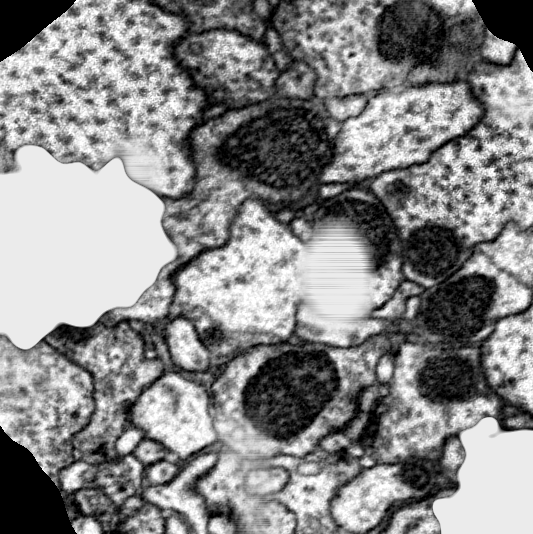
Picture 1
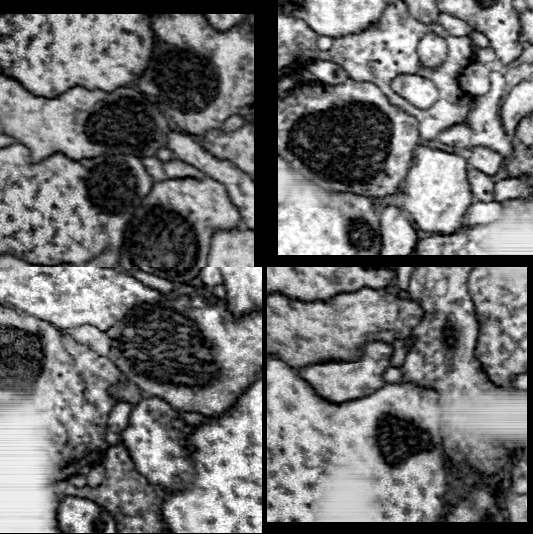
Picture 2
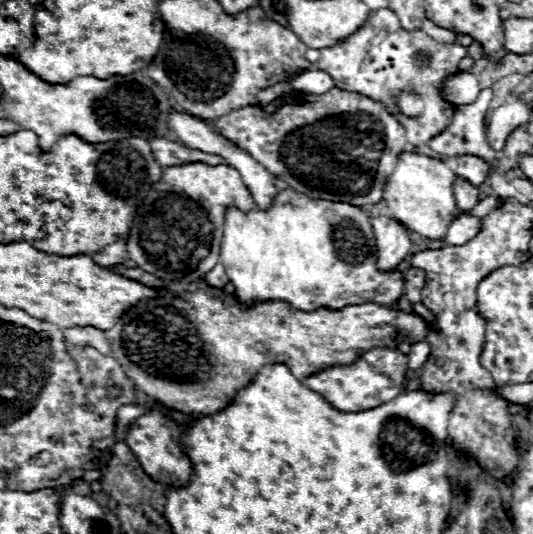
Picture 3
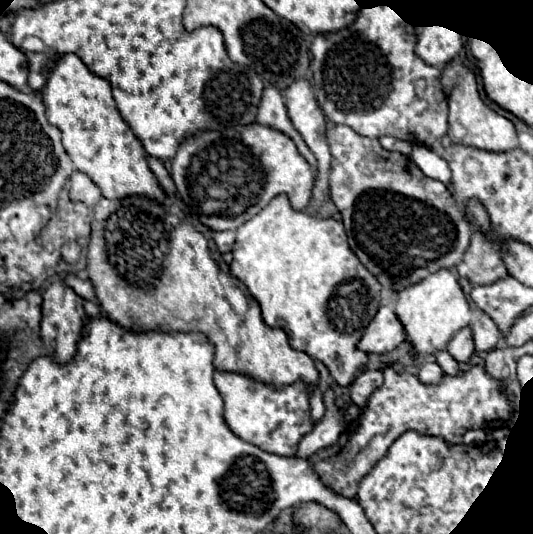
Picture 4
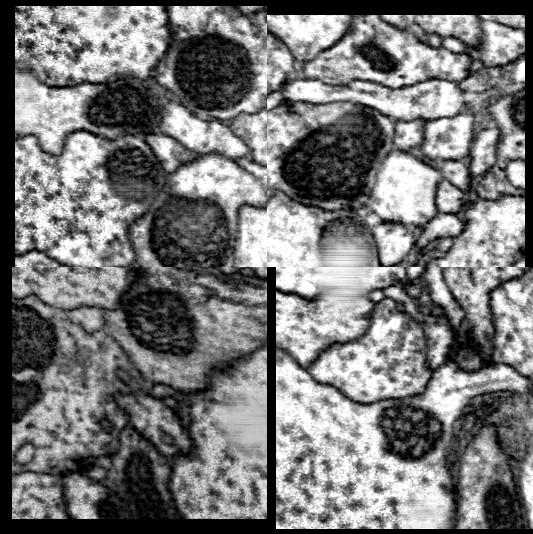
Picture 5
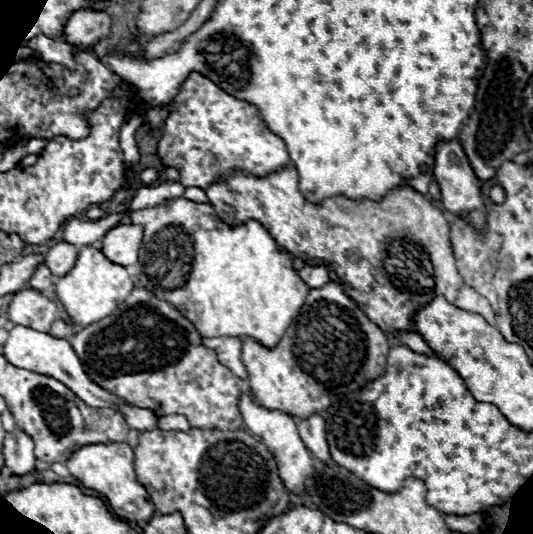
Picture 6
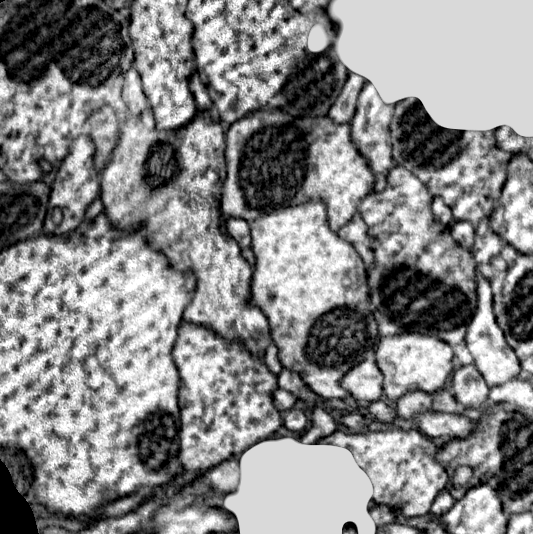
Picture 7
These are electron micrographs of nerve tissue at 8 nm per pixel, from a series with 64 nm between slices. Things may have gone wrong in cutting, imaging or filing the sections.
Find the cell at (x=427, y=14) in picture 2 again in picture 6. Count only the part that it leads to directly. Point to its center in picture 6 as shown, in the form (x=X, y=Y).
(x=17, y=451)

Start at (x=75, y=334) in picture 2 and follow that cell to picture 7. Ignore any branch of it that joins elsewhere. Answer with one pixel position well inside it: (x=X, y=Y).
(x=134, y=95)

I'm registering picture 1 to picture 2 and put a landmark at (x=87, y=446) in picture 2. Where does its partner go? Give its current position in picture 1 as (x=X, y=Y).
(x=286, y=17)

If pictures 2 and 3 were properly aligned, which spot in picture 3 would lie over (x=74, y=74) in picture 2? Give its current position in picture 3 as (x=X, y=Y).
(x=87, y=60)

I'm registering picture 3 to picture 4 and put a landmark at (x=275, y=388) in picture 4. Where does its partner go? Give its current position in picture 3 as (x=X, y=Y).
(x=356, y=349)

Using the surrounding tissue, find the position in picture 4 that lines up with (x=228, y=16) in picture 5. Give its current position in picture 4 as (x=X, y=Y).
(x=405, y=45)

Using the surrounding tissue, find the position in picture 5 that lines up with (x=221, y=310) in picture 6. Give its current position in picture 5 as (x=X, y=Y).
(x=278, y=222)

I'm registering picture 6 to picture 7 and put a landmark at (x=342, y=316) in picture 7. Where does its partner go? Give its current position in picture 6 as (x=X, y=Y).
(x=178, y=280)

